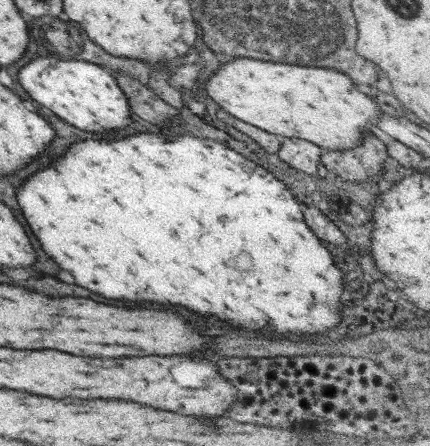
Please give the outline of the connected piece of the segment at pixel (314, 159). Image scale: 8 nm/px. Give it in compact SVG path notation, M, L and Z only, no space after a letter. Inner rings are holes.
M283 137L277 155L284 161L309 175L316 175L318 162L324 149L301 138Z

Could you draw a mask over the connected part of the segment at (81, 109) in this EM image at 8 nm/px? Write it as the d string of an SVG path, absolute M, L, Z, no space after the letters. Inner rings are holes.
M32 59L18 74L24 90L42 106L50 108L62 120L88 132L110 132L131 124L131 106L128 97L118 86L115 76L104 67L82 59Z

